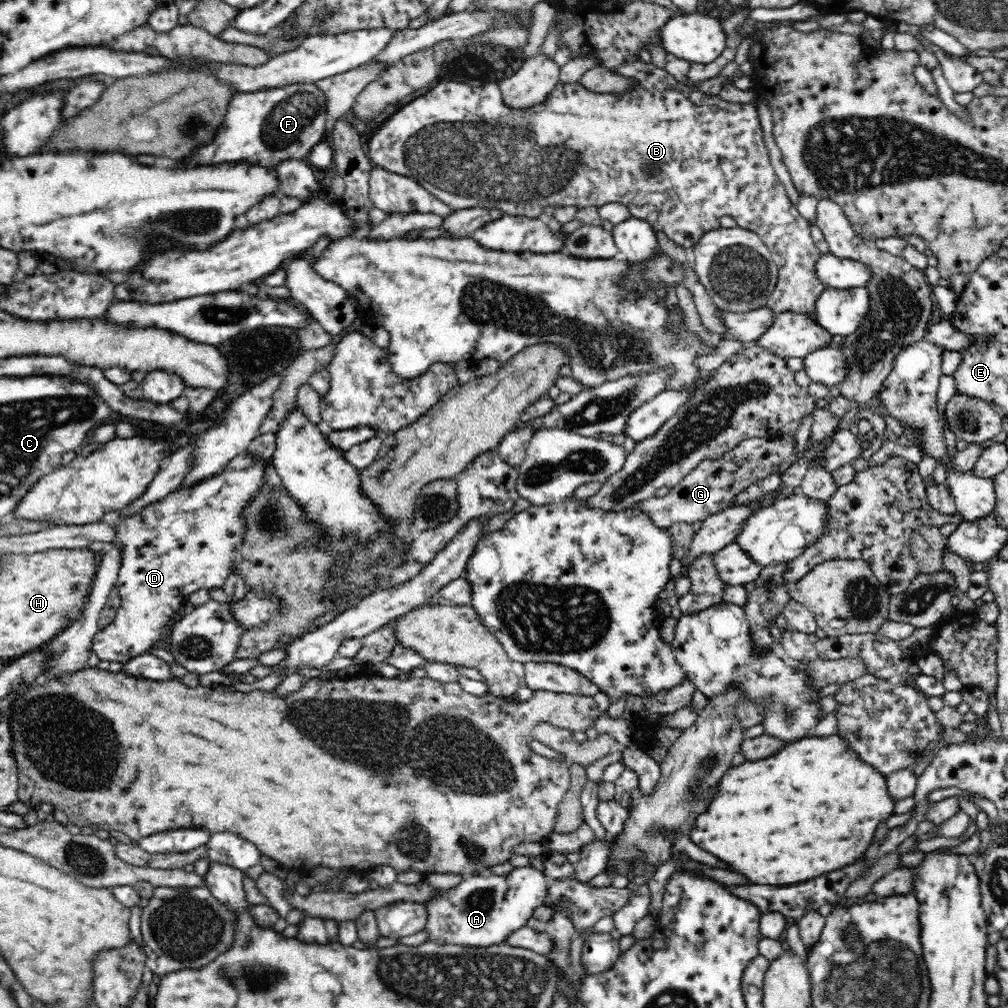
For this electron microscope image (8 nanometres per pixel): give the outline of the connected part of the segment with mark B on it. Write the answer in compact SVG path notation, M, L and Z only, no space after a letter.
M645 57L636 58L636 60L626 63L623 72L626 76L637 80L636 86L630 92L600 94L588 90L580 82L565 85L558 83L544 102L529 109L506 107L502 101L502 91L496 84L472 87L460 84L460 82L440 82L427 93L416 97L404 106L399 106L392 112L391 116L386 116L383 119L368 142L368 150L370 151L368 158L372 164L376 163L382 169L416 180L432 195L438 197L444 205L452 207L456 211L475 207L492 208L504 211L506 215L542 218L543 209L547 207L577 206L580 210L587 206L600 208L607 203L618 202L630 210L633 218L648 221L654 231L662 232L676 244L688 248L693 247L703 234L710 232L710 230L719 230L721 228L719 219L722 216L731 216L738 223L738 227L756 233L762 242L766 243L766 247L768 247L773 261L778 267L778 281L775 290L772 290L770 294L767 307L778 313L792 311L812 315L816 308L816 301L820 298L820 294L826 290L826 286L816 274L816 263L822 253L810 235L809 222L799 214L788 197L784 184L780 182L772 164L770 164L770 158L762 139L762 127L760 127L756 102L733 104L720 99L718 95L702 95L696 90L696 87L678 83L668 71L657 68Z

